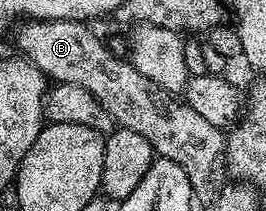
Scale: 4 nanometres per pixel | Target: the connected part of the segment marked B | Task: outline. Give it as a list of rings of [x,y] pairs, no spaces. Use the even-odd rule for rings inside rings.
[[[29,20],[16,29],[17,48],[22,57],[27,58],[50,81],[57,84],[76,84],[93,93],[98,101],[105,103],[105,108],[118,121],[120,127],[135,130],[135,134],[143,134],[147,142],[151,142],[154,153],[164,160],[171,160],[185,168],[189,181],[194,189],[201,187],[213,176],[213,171],[222,167],[225,159],[226,133],[222,129],[211,126],[203,114],[199,114],[184,99],[174,93],[160,88],[151,78],[145,78],[135,70],[128,59],[120,60],[105,49],[105,44],[89,29],[88,23],[79,20]]]

